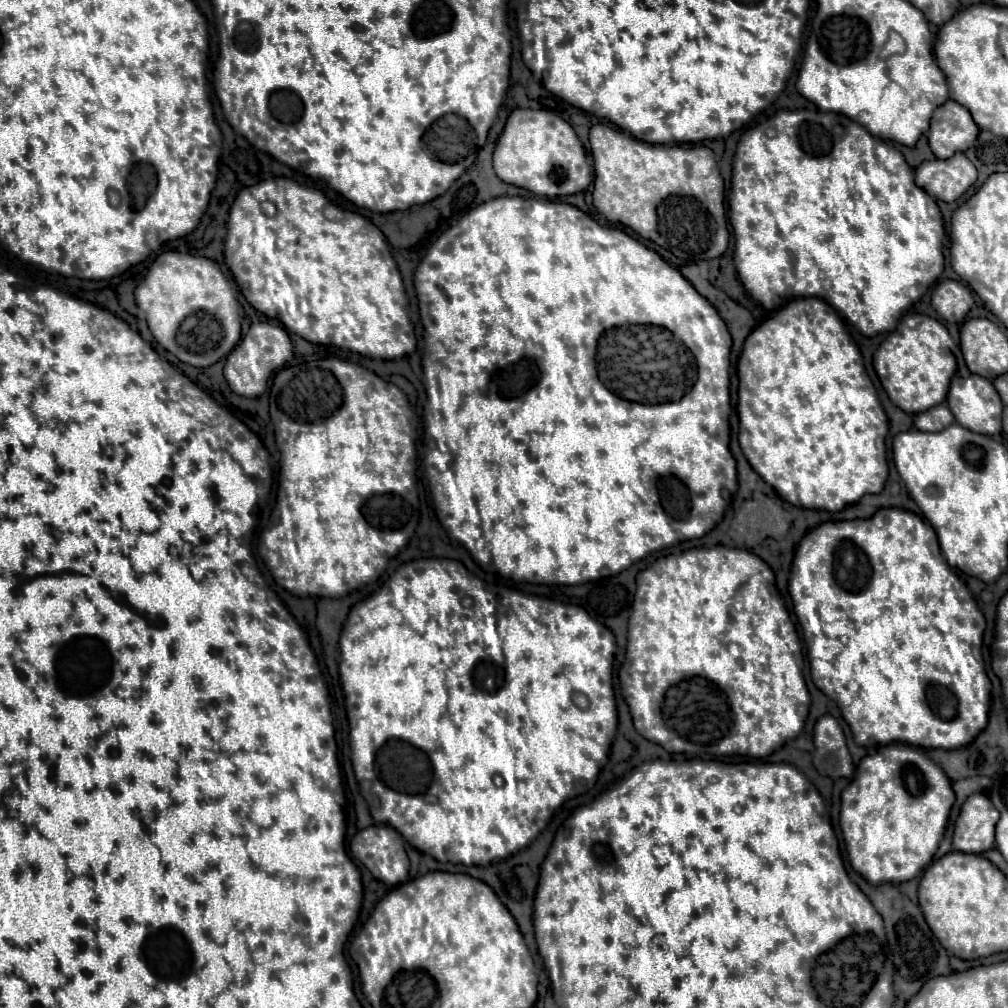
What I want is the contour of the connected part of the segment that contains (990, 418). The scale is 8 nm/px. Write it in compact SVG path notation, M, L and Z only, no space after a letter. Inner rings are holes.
M954 376L946 404L956 422L972 432L996 436L1002 430L1002 400L992 382L982 376Z

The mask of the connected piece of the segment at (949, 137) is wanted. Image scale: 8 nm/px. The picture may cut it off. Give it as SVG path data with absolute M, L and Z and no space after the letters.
M948 100L938 106L932 116L928 142L936 158L946 160L956 152L966 152L976 142L978 134L980 130L972 120L968 108L956 104L954 100Z

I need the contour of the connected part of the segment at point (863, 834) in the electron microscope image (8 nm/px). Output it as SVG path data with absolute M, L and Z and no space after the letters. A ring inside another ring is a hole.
M888 744L877 751L860 760L854 780L842 792L840 810L840 828L850 866L872 886L912 880L932 862L956 800L950 778L918 748L909 744Z

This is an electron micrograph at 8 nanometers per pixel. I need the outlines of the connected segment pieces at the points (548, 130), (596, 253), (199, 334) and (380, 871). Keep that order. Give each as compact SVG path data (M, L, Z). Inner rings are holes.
M514 110L494 150L494 172L506 184L526 188L534 194L558 198L586 190L592 170L574 128L558 114L546 110Z
M502 196L476 206L466 216L462 216L452 228L440 234L440 238L430 246L428 254L416 268L414 282L424 324L424 331L416 331L415 334L416 348L422 354L422 385L426 402L422 408L416 406L416 411L424 421L425 440L436 444L418 447L416 476L418 479L428 478L432 498L436 498L436 504L440 504L440 508L446 508L446 512L436 512L440 524L454 540L470 554L474 554L472 558L482 568L496 566L500 576L530 584L586 584L590 580L616 576L616 572L630 568L644 556L668 548L676 542L702 538L722 520L724 510L730 504L738 486L736 462L730 452L728 426L731 413L728 370L732 338L712 304L708 304L708 300L704 300L704 296L700 296L694 290L694 286L682 276L677 267L658 256L654 250L640 244L634 236L626 234L624 230L600 226L590 216L580 212L576 206L544 198ZM637 324L653 324L670 330L676 340L690 348L698 364L670 364L664 374L662 364L636 364L636 370L632 370L632 374L628 370L624 370L624 374L622 370L598 370L596 351L602 333L612 328Z
M162 252L150 266L142 286L136 288L136 304L144 310L156 342L180 362L194 368L208 368L222 360L242 334L238 300L228 280L212 260L202 256Z
M376 824L360 830L350 842L352 856L362 862L376 880L398 886L408 880L410 860L402 836L388 824Z

